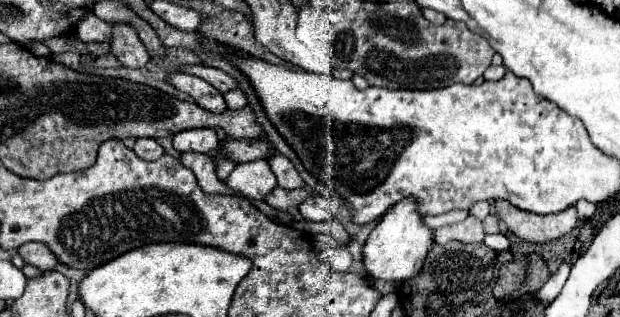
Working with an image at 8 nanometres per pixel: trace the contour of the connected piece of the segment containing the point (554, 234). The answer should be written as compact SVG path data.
M496 200L496 210L498 216L504 220L506 228L516 234L522 240L528 242L548 242L556 240L568 232L574 230L578 222L576 208L566 208L564 212L558 214L548 214L548 216L538 216L526 210L518 210L510 202Z

